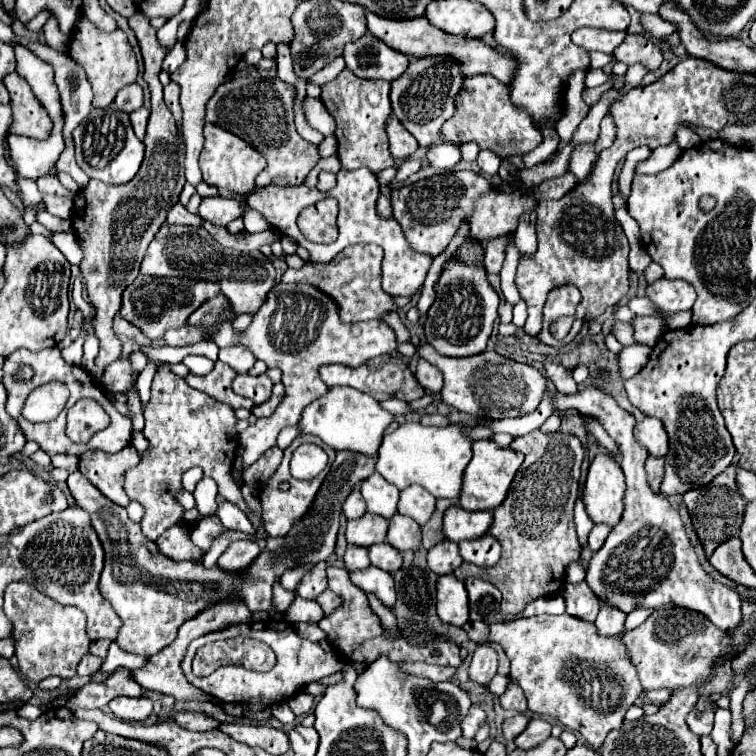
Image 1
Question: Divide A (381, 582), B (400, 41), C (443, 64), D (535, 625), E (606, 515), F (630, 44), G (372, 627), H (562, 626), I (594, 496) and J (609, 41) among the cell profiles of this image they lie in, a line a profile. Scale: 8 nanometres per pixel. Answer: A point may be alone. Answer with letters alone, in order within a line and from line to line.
A
B
C
D H
E I
F
G
J

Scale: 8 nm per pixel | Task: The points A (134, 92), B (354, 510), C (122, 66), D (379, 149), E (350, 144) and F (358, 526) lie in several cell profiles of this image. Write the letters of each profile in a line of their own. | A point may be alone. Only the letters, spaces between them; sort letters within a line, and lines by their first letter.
A
B
C
D E
F

